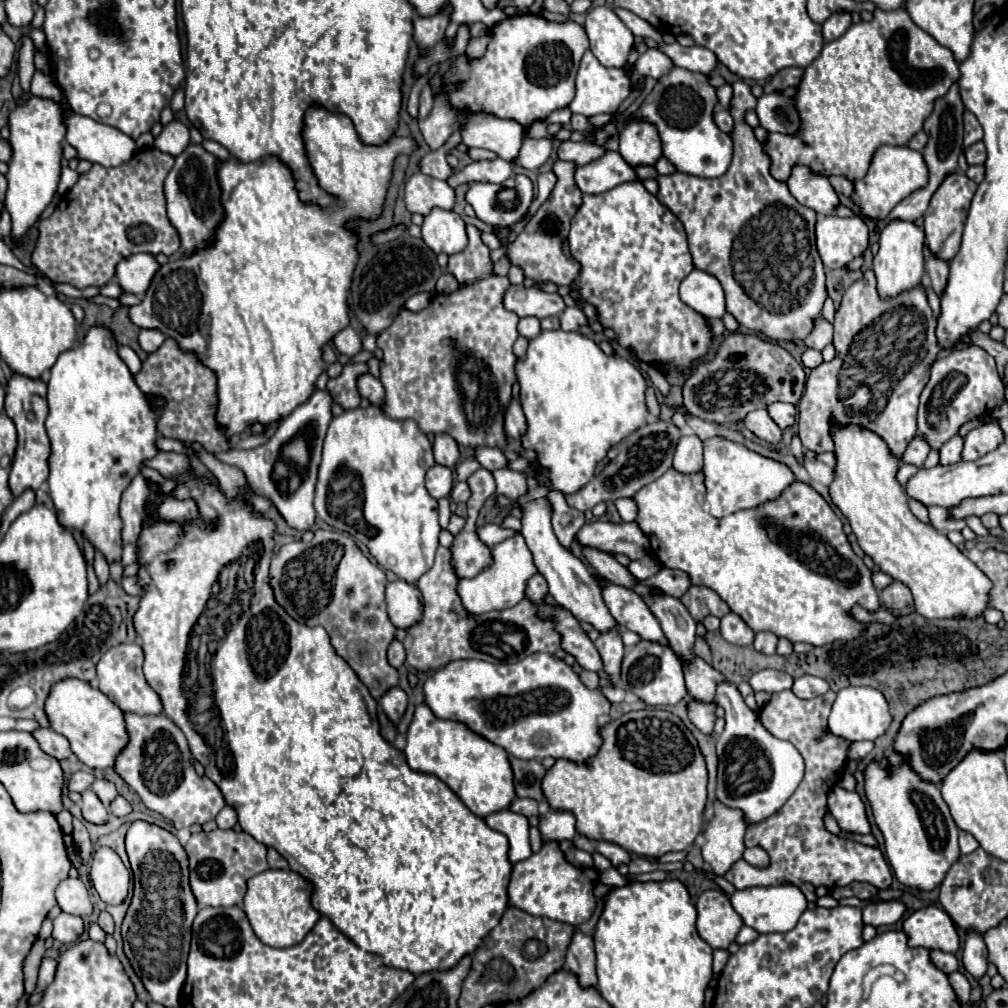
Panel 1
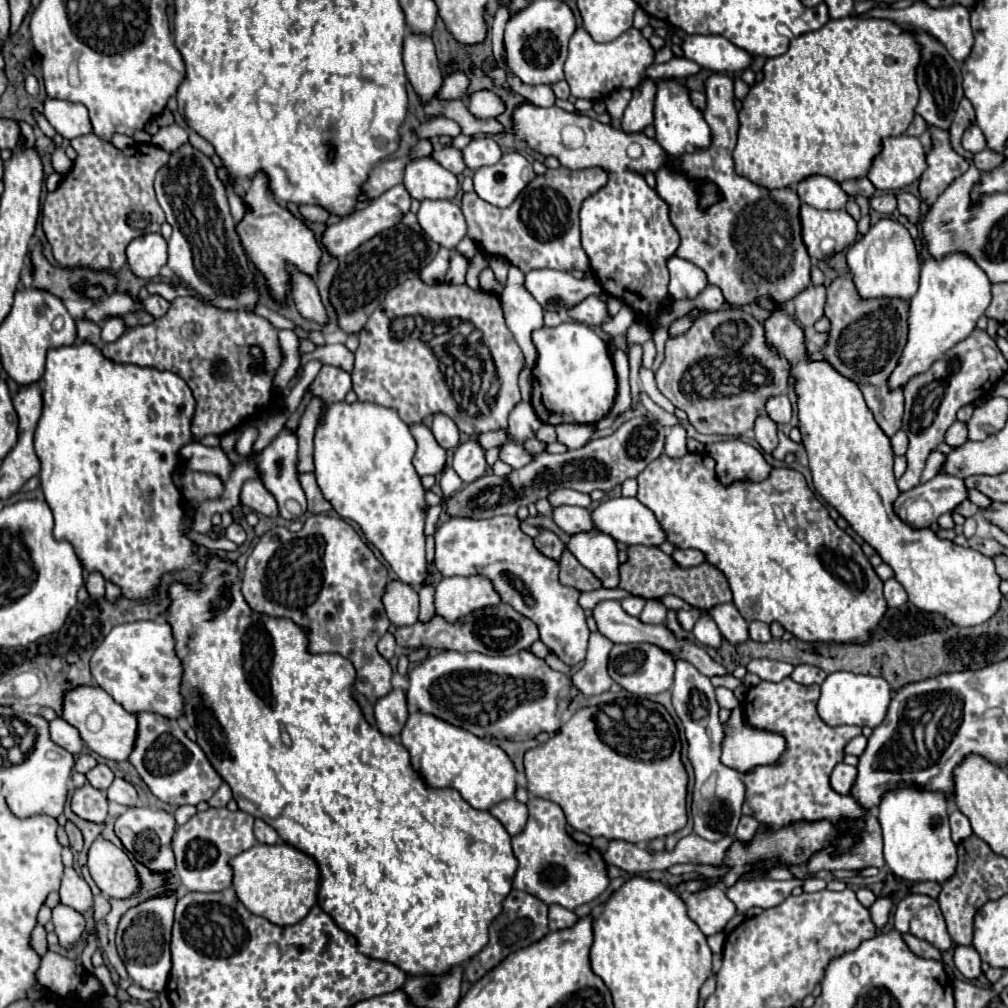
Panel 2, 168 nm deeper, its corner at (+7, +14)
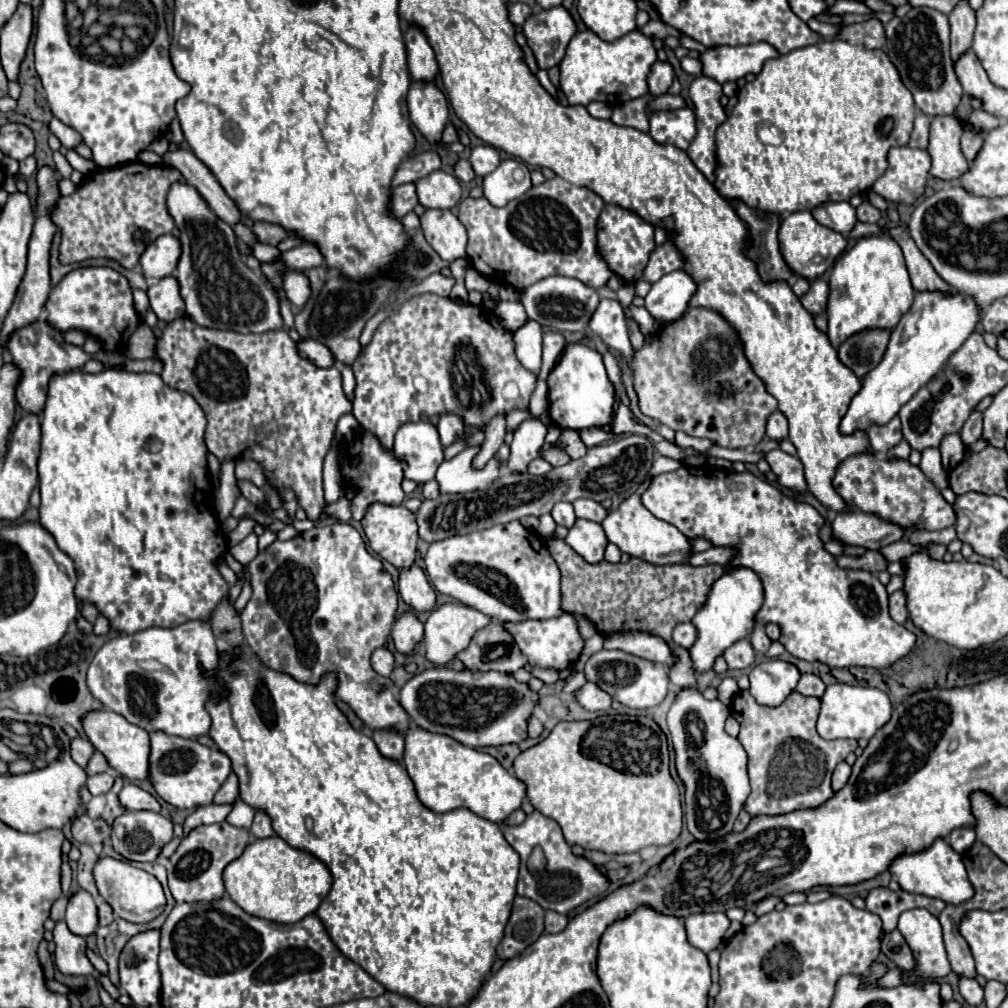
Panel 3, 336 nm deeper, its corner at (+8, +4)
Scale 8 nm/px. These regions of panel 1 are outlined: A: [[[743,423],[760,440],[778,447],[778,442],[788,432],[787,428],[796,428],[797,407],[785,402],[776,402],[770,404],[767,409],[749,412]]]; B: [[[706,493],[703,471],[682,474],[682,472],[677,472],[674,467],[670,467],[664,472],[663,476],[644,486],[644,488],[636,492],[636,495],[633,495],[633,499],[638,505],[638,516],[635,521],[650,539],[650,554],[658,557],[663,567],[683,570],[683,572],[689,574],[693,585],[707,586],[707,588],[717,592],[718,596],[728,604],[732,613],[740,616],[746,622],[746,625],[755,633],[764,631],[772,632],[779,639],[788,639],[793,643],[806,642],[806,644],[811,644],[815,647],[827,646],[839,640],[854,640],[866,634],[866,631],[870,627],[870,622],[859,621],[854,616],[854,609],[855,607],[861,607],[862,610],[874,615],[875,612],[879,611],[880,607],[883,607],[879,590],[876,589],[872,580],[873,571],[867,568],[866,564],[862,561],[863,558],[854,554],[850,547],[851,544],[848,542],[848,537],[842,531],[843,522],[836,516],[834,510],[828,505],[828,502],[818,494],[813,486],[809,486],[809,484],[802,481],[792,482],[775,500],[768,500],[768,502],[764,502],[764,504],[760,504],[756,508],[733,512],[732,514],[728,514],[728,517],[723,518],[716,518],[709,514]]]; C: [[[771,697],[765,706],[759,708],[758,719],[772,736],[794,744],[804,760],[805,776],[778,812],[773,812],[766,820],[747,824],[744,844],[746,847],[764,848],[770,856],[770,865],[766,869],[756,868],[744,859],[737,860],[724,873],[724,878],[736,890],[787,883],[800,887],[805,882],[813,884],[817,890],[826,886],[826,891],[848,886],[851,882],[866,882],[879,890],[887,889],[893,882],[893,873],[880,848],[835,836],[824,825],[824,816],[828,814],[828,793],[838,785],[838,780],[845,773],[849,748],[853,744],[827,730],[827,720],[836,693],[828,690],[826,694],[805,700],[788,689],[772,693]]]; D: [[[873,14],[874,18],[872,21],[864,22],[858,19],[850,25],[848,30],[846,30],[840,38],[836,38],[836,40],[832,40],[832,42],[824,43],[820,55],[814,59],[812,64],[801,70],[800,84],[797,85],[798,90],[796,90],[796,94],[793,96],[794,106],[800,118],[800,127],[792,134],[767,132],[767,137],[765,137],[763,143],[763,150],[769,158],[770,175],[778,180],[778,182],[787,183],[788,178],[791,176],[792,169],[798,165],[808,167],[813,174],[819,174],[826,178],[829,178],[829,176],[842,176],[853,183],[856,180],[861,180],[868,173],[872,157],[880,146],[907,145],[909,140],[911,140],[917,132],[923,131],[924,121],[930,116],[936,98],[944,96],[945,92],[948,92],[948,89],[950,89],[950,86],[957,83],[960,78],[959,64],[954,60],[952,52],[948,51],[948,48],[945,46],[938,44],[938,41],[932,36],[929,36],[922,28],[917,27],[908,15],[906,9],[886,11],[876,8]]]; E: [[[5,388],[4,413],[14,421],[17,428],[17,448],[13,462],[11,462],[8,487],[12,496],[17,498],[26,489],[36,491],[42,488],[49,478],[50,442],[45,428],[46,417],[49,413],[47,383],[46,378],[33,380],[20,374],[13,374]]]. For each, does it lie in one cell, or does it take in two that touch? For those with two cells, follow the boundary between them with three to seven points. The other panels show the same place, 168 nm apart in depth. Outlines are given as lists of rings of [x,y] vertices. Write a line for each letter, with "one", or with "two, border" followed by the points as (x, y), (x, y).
A: two, border (767, 409), (769, 417), (784, 433)
B: one
C: one
D: one
E: one

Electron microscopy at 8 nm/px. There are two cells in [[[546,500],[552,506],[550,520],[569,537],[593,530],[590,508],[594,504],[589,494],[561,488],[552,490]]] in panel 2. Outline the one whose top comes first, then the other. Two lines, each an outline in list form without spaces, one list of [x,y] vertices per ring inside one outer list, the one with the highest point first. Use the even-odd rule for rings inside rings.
[[[567,488],[552,490],[552,493],[548,494],[546,500],[551,504],[552,509],[559,506],[579,506],[590,509],[594,505],[589,494]]]
[[[559,506],[552,509],[550,520],[569,537],[580,532],[589,532],[594,527],[590,509],[579,506]]]

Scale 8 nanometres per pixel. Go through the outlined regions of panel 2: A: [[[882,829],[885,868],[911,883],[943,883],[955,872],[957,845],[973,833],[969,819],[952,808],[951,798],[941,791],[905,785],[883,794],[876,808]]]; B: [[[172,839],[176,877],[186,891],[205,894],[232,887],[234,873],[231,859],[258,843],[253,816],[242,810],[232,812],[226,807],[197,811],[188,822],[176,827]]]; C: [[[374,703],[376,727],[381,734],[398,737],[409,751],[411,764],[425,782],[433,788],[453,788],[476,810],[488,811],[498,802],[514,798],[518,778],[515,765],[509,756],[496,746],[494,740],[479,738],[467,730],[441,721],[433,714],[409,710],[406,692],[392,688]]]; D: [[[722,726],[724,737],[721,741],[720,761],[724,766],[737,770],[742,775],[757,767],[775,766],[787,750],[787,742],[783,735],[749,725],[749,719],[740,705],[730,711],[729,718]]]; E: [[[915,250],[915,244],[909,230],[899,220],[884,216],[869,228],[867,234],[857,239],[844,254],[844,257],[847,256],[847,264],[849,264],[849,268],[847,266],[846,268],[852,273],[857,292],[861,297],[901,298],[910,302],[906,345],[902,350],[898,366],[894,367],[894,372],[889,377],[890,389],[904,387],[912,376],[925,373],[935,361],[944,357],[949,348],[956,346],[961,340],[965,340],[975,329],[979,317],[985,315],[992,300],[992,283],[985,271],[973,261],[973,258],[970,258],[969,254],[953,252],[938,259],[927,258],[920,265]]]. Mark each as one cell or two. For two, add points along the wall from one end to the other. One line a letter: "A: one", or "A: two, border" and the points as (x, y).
A: two, border (951, 807), (948, 816), (949, 830), (951, 838), (956, 845)
B: one
C: two, border (410, 710), (399, 732), (399, 737)
D: one
E: two, border (920, 265), (917, 289), (907, 300)

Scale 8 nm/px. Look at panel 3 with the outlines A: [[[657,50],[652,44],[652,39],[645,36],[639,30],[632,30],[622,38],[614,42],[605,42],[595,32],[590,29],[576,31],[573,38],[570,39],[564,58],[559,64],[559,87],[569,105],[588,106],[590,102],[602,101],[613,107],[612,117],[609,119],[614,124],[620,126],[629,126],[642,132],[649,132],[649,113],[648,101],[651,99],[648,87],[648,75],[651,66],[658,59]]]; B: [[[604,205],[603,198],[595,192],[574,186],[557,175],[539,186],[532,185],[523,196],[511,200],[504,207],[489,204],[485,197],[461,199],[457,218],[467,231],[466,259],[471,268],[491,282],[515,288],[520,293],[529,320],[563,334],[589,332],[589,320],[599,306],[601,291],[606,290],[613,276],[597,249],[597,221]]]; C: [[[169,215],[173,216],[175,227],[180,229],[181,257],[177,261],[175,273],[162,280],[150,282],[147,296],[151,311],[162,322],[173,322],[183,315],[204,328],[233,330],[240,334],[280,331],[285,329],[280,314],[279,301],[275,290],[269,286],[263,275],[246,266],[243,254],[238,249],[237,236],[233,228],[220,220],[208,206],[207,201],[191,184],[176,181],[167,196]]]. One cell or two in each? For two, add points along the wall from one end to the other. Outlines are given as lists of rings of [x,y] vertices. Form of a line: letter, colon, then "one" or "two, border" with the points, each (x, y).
A: two, border (648, 95), (644, 94), (629, 99), (613, 107)
B: two, border (601, 290), (586, 284), (576, 277), (556, 274), (549, 275), (532, 283), (521, 293)
C: two, border (174, 273), (179, 284), (180, 297), (184, 302), (185, 314)

